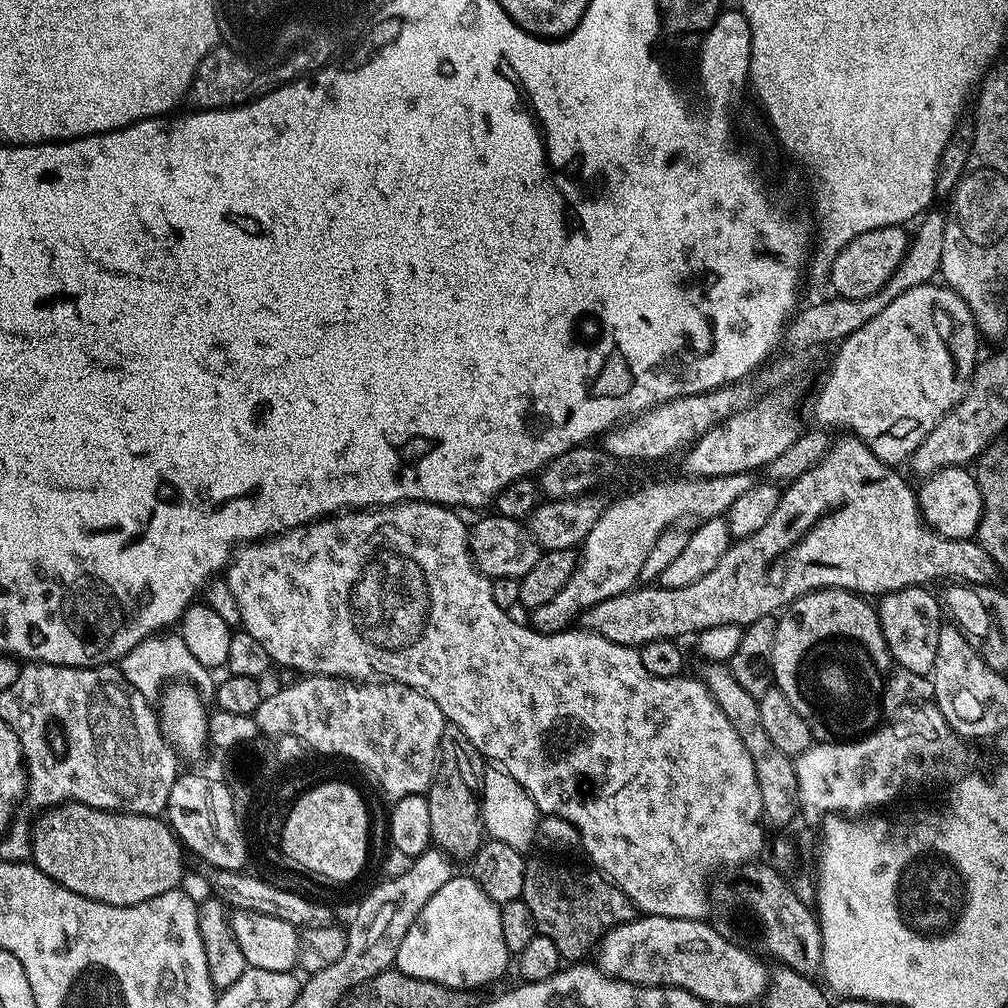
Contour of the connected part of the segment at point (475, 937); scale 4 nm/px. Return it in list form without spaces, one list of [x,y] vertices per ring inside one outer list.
[[[453,875],[450,880],[422,907],[416,920],[406,930],[396,950],[395,967],[407,976],[419,980],[433,980],[451,988],[483,989],[483,984],[492,984],[504,971],[509,971],[510,954],[506,950],[506,941],[502,938],[502,918],[500,905],[495,904],[478,886],[471,875]]]

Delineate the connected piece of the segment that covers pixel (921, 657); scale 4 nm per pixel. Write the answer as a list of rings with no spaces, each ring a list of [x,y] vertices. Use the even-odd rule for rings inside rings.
[[[924,586],[900,588],[897,592],[889,592],[878,604],[882,634],[888,643],[893,661],[906,670],[914,670],[916,674],[929,675],[938,654],[938,634],[942,627],[942,604],[928,593]]]

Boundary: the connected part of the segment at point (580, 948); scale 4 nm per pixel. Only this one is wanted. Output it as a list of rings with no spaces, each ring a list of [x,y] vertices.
[[[540,856],[524,862],[524,895],[526,906],[530,906],[530,914],[534,914],[536,931],[541,936],[550,938],[554,946],[558,946],[561,961],[580,962],[588,951],[595,949],[604,938],[604,933],[615,928],[617,924],[625,924],[633,919],[634,905],[620,888],[605,878],[595,867],[579,868],[576,864],[559,864],[556,860],[547,860]]]

